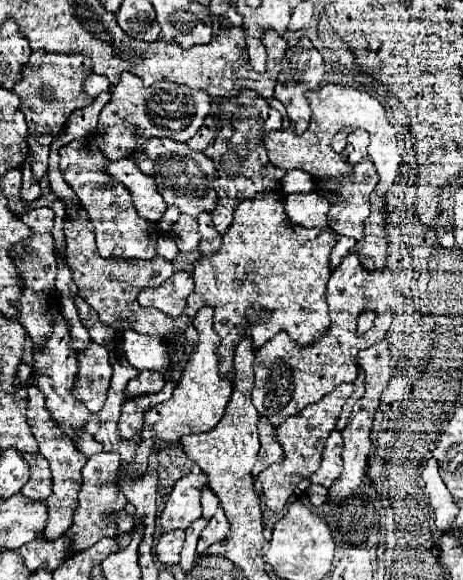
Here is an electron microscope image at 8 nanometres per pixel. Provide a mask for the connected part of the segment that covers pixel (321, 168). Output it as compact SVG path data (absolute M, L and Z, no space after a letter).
M326 84L326 86L320 86L312 92L306 92L306 100L312 108L312 118L310 118L308 130L302 136L294 134L292 124L286 128L268 132L264 136L264 146L268 150L270 162L274 162L278 168L284 168L284 170L294 170L294 168L304 170L316 180L346 176L346 172L350 172L352 166L348 162L344 162L340 154L332 152L330 140L334 138L334 132L338 132L344 126L364 128L370 134L368 154L380 174L380 182L376 186L376 192L384 194L390 188L390 184L396 180L396 172L398 172L398 164L400 164L396 130L392 124L386 122L386 116L388 116L386 108L368 92L352 88L352 86L342 86L342 84Z

